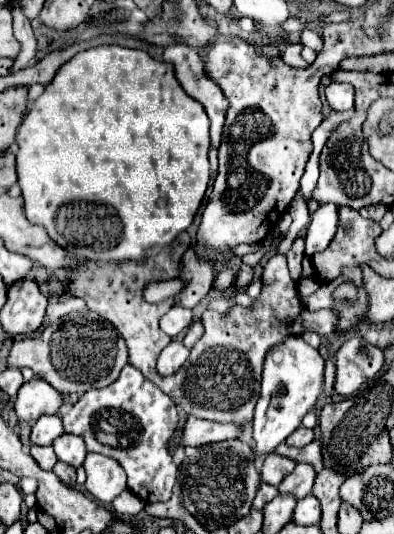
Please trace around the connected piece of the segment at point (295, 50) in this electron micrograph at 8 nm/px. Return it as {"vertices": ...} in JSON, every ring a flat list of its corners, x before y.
{"vertices":[[289,45,285,51,283,51,283,59,287,61,287,65,291,65,291,67,299,67,301,68,307,68,309,64,304,61,304,59,301,59,301,45]]}

